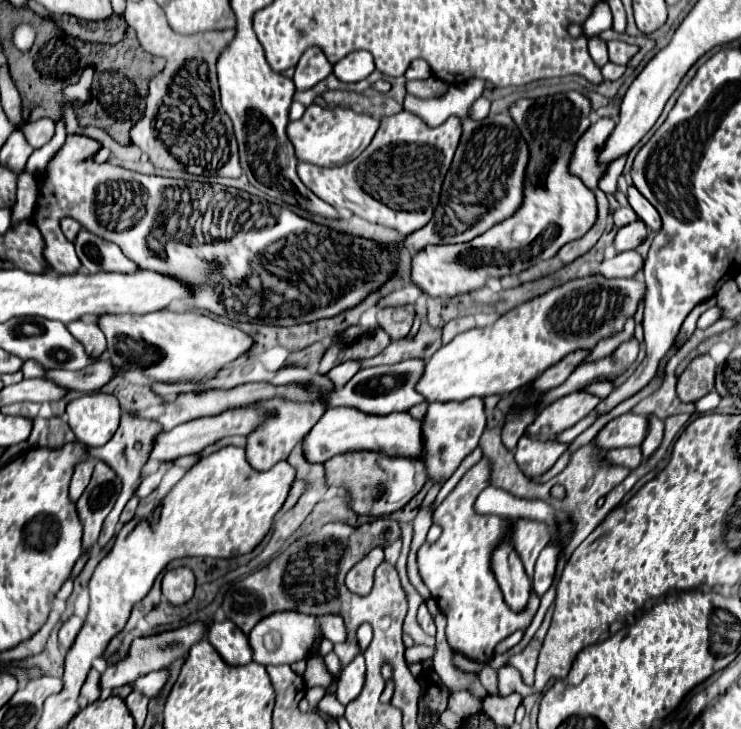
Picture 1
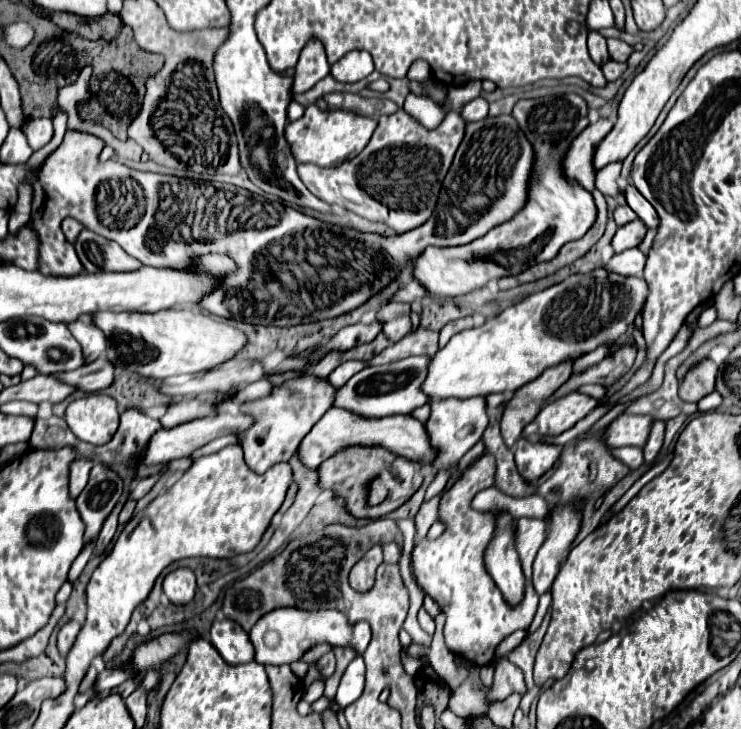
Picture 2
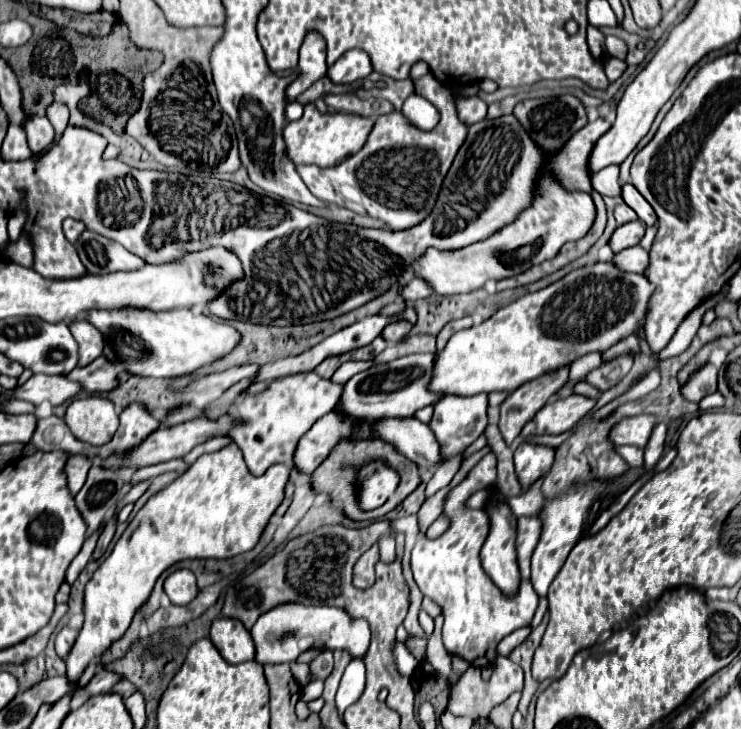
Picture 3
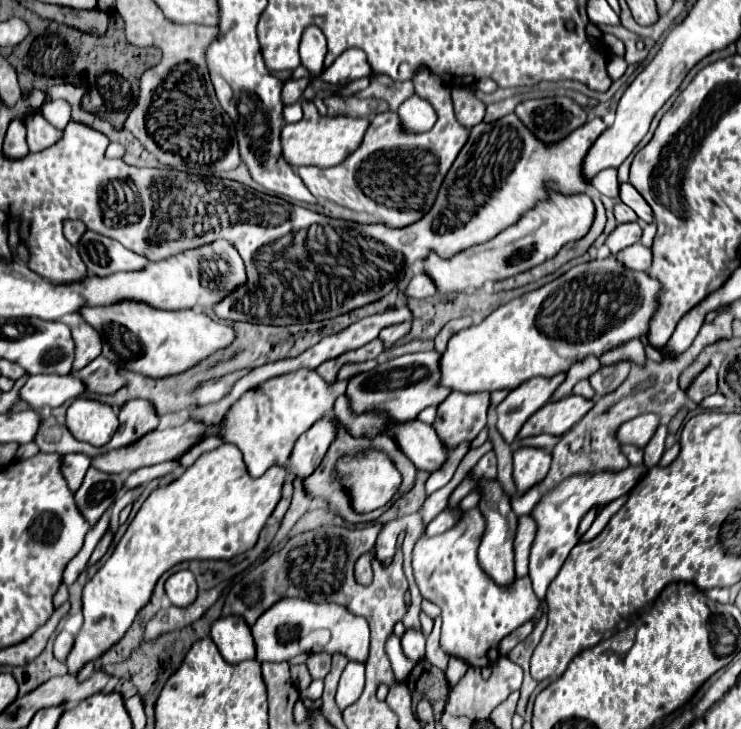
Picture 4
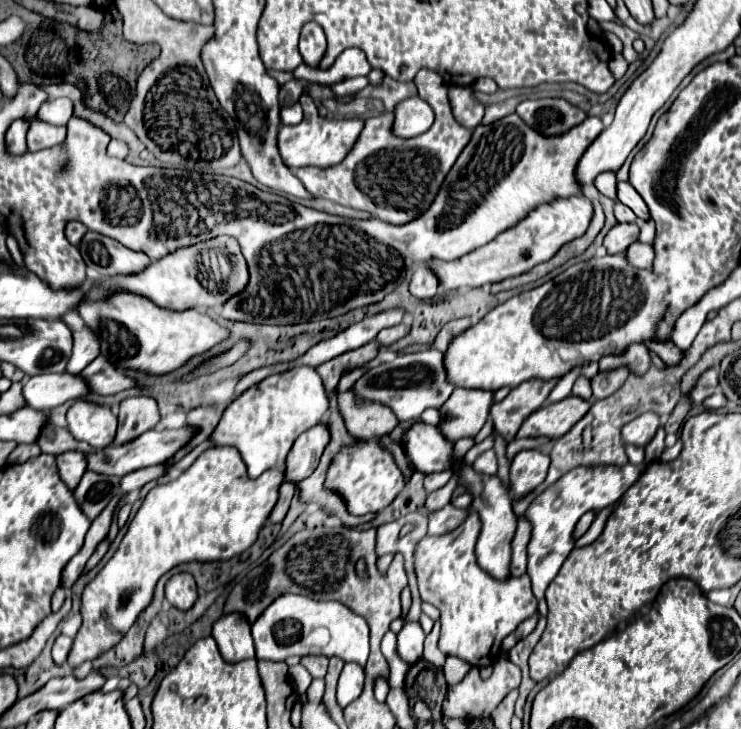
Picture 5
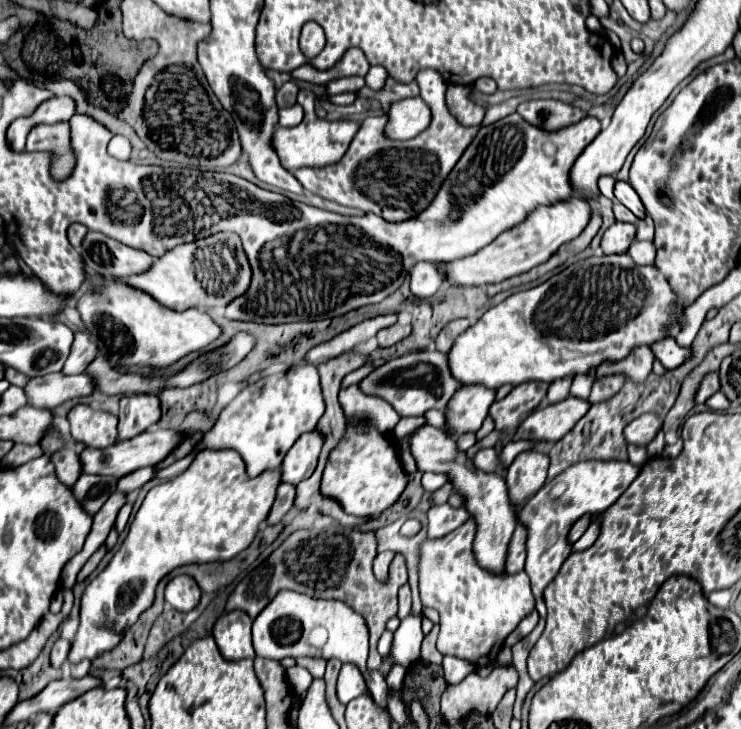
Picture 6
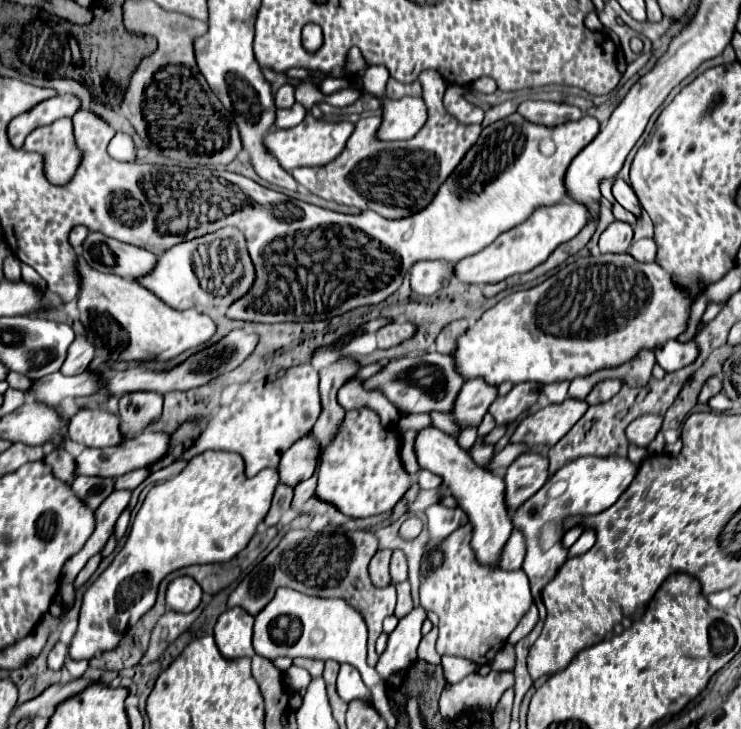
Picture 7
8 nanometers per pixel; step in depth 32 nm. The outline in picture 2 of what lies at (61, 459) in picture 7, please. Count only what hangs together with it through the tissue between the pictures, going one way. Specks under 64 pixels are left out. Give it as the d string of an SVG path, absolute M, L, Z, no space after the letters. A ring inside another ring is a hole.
M76 458L72 464L70 464L70 496L76 498L80 494L80 490L84 488L84 484L88 482L88 474L92 470L94 462L88 460L88 458Z

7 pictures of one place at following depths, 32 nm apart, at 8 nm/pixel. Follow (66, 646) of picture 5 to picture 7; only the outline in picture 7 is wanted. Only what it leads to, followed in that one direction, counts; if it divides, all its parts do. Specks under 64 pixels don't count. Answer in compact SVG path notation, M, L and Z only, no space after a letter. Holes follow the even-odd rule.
M58 642L58 644L50 650L50 654L48 654L48 668L50 668L50 670L60 670L60 668L64 666L66 652L68 652L68 648L66 648L62 642Z

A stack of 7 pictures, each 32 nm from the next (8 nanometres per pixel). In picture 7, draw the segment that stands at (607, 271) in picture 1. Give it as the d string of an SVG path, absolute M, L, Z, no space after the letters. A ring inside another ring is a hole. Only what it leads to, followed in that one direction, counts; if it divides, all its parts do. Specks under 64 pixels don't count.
M642 238L642 240L632 242L630 254L638 262L652 262L656 258L656 242L654 242L654 238Z

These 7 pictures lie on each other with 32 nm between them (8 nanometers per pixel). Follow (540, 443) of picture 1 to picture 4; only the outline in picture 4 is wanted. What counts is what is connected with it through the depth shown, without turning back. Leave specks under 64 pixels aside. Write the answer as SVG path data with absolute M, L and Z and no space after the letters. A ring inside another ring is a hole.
M520 448L514 452L514 484L516 494L528 492L532 486L540 484L550 468L552 456L540 448Z

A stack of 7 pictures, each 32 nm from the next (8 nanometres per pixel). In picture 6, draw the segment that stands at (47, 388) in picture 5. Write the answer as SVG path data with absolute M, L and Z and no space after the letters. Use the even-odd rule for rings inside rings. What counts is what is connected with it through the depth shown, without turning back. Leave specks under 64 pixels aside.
M56 372L52 376L30 378L24 392L30 398L30 404L34 404L36 408L52 410L52 408L64 404L66 400L90 396L94 392L94 382L86 374L66 376L62 372Z

